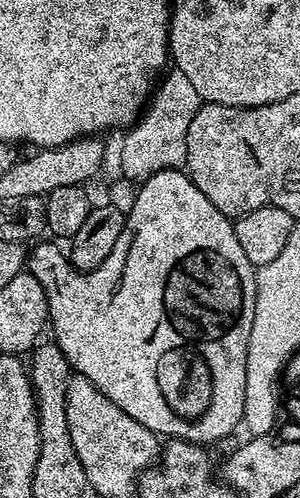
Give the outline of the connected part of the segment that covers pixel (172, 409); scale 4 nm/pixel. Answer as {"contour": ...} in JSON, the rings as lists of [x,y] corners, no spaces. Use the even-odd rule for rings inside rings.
{"contour":[[[179,169],[159,170],[148,176],[137,189],[134,208],[126,215],[122,236],[118,236],[118,244],[114,244],[114,252],[98,264],[98,268],[83,272],[72,267],[67,253],[55,246],[57,243],[40,240],[27,251],[27,273],[42,284],[42,292],[46,292],[48,301],[48,321],[53,330],[56,347],[64,353],[64,359],[75,373],[86,376],[102,396],[114,400],[126,416],[134,416],[138,424],[157,436],[182,438],[185,442],[209,444],[224,438],[237,425],[241,425],[244,417],[244,397],[246,396],[246,348],[250,328],[254,320],[254,304],[256,303],[256,271],[257,267],[246,260],[246,252],[242,252],[242,244],[238,244],[236,227],[230,221],[229,215],[216,210],[214,204],[194,185],[191,177]]]}

